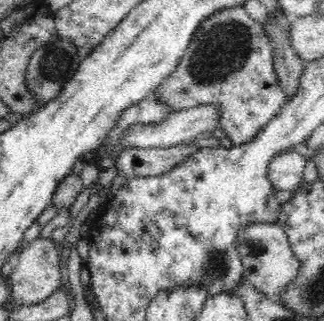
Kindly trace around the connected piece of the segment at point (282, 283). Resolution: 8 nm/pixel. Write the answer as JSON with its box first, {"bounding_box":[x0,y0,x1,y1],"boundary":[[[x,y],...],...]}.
{"bounding_box":[237,222,300,300],"boundary":[[[276,222],[251,224],[237,234],[237,249],[244,267],[244,277],[261,294],[271,300],[277,299],[287,286],[291,285],[300,274],[299,259],[295,256],[288,236]]]}

